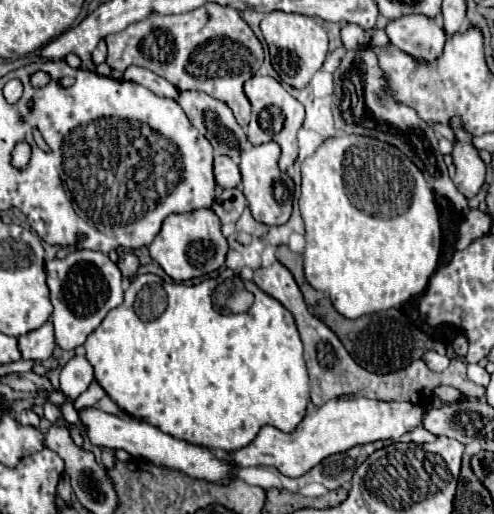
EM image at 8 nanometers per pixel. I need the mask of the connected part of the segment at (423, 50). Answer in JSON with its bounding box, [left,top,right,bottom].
[385,16,447,64]

